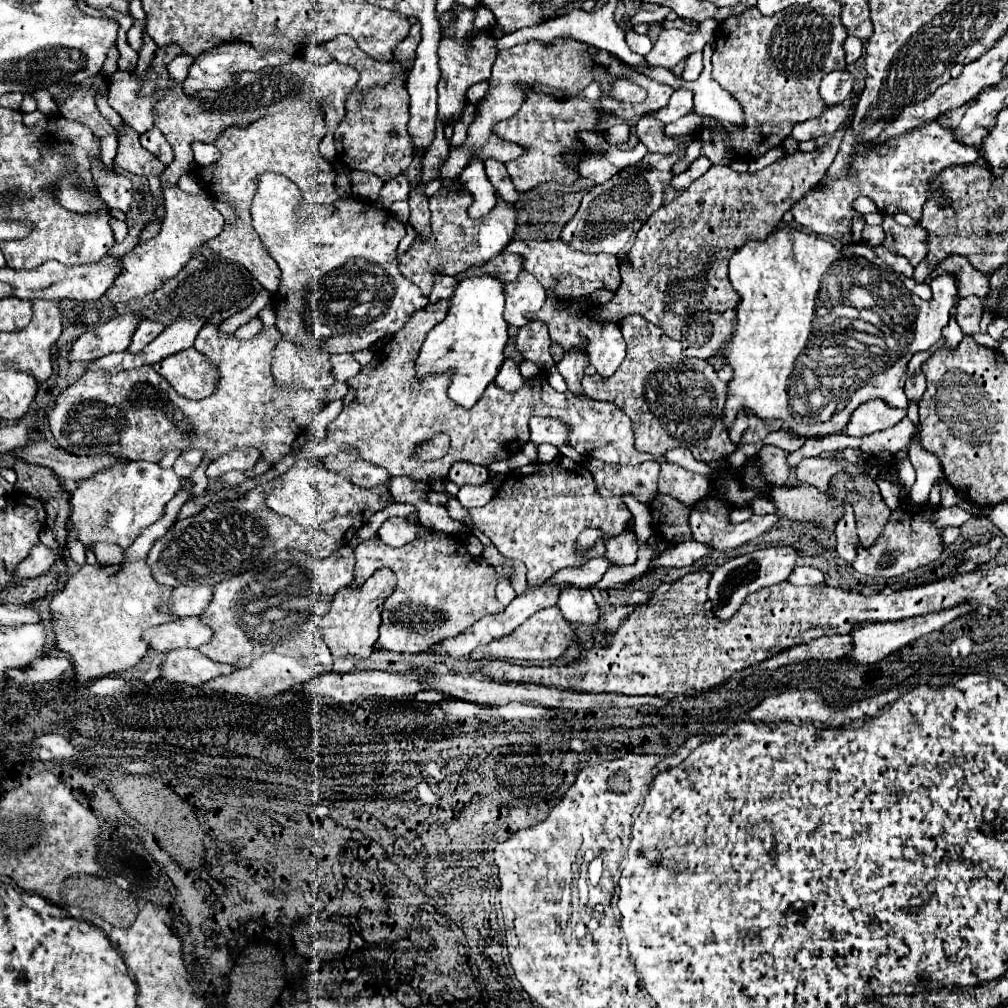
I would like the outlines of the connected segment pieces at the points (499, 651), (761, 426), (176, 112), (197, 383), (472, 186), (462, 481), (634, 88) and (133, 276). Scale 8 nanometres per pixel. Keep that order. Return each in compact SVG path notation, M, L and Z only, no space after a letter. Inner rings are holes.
M548 607L538 613L534 613L530 619L526 619L520 627L516 627L510 635L492 641L484 647L478 647L472 659L530 659L530 661L550 661L560 655L564 655L570 639L574 637L572 623L568 623L558 607Z
M750 415L750 427L744 431L738 447L744 447L748 443L760 443L768 433L782 429L782 423L764 423L764 419L756 419L756 415Z
M296 57L288 65L268 67L268 69L258 71L256 79L252 79L248 85L230 87L224 91L200 91L196 95L184 95L184 89L180 83L170 85L168 69L164 69L164 75L156 79L156 89L152 91L152 95L140 95L140 87L144 85L146 73L148 71L144 71L142 77L136 77L132 71L118 69L114 75L110 75L108 103L136 133L142 135L152 127L158 127L164 133L166 141L174 149L174 161L166 167L164 175L160 175L162 185L176 185L180 175L190 171L190 165L194 163L192 143L196 141L214 143L216 139L220 139L224 129L234 127L234 125L248 127L254 119L272 115L296 99L312 99L318 103L318 107L324 107L328 131L326 131L326 147L320 147L320 151L328 161L334 161L336 147L334 147L332 129L336 129L340 119L344 119L346 99L360 79L354 67L348 67L336 61L328 65L314 65L302 57Z
M194 347L156 363L154 369L172 385L182 387L182 395L188 399L206 399L216 391L220 371L216 365L204 359L204 353Z
M472 155L472 159L468 161L468 167L464 167L464 171L460 173L460 183L474 195L474 203L468 209L470 217L474 219L482 217L496 205L494 187L486 177L484 161L476 159L476 155Z
M456 461L450 467L448 479L454 481L456 485L480 485L480 483L484 483L488 479L488 469L482 467L482 465Z
M620 77L614 83L614 87L612 87L612 97L618 99L618 101L628 101L628 103L640 103L640 101L644 101L644 97L646 97L644 93L646 91L642 87L626 81L624 77Z
M178 187L164 189L164 207L166 207L166 217L162 221L160 233L154 239L136 245L128 255L122 257L124 269L116 279L116 283L112 285L112 289L106 291L108 301L124 303L134 297L144 297L148 293L154 293L166 283L166 279L178 275L178 271L188 263L188 259L192 259L192 253L200 245L208 243L224 229L224 217L210 217L208 199L188 195Z

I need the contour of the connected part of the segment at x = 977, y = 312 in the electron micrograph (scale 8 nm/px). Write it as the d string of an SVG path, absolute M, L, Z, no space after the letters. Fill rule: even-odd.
M970 295L970 297L958 299L958 309L954 317L966 335L972 335L978 331L982 309L984 309L984 301L980 297Z

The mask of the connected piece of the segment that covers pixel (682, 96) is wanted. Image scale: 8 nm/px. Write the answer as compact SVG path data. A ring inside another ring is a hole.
M687 89L676 90L666 107L649 112L647 115L668 124L677 121L683 116L693 113L693 92Z

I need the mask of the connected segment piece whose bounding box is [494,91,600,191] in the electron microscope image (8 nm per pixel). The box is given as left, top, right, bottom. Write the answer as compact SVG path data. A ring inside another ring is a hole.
M528 91L528 97L526 97L526 103L522 105L522 109L512 119L502 121L494 127L494 133L500 139L514 141L514 143L528 147L526 155L522 155L516 161L506 163L508 173L514 181L514 187L518 191L528 191L544 181L556 181L556 183L564 183L564 185L574 183L578 177L578 167L566 165L562 155L576 151L576 149L578 149L578 153L584 153L584 145L578 139L578 131L594 131L598 117L600 115L598 115L596 107L590 107L590 103L584 97L556 101L554 97Z

